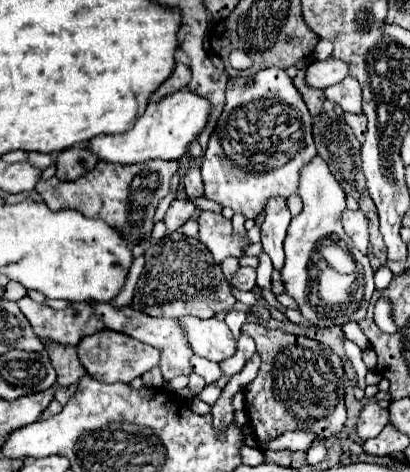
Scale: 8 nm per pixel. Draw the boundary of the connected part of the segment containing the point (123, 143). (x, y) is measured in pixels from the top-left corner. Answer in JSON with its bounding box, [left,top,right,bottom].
[86,88,210,164]

